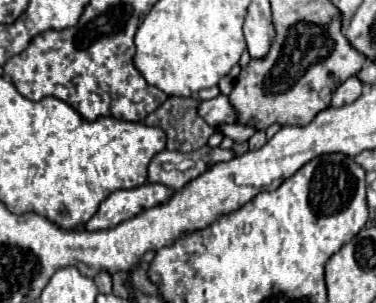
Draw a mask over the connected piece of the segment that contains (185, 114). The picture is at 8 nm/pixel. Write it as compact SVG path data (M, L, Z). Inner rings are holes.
M168 96L168 100L158 110L144 118L144 124L158 126L166 132L166 150L198 150L214 134L214 128L198 116L196 106L198 102L194 98Z

